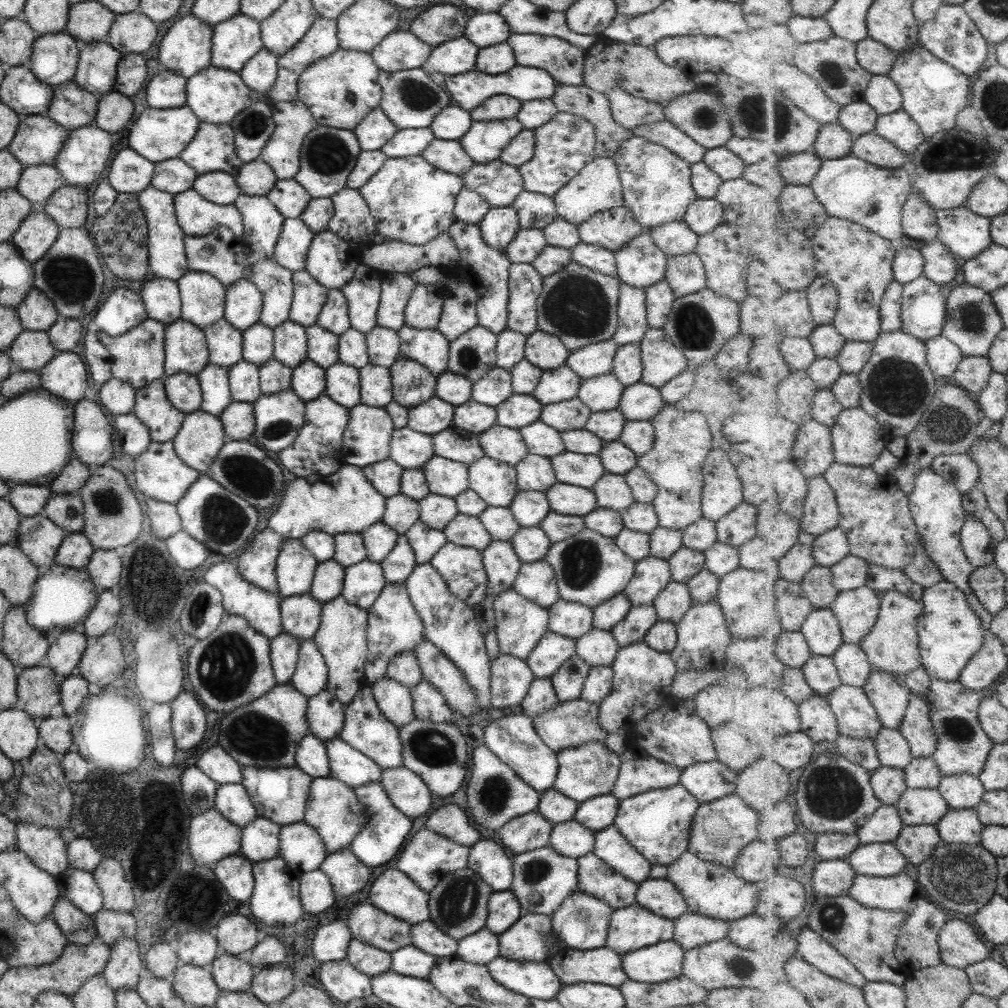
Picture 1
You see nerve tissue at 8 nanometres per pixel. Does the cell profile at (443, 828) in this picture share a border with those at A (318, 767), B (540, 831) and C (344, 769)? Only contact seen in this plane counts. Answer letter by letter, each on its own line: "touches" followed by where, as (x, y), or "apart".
A: apart
B: apart
C: apart

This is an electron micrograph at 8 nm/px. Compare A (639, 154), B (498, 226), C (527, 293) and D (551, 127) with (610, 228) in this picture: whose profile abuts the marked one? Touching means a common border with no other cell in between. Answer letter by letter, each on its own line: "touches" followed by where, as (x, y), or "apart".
A: touches (633, 218)
B: apart
C: apart
D: apart

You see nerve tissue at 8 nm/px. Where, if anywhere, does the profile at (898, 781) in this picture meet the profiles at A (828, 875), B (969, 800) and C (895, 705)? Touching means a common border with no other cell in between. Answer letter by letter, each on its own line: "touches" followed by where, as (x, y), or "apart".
A: apart
B: apart
C: apart

